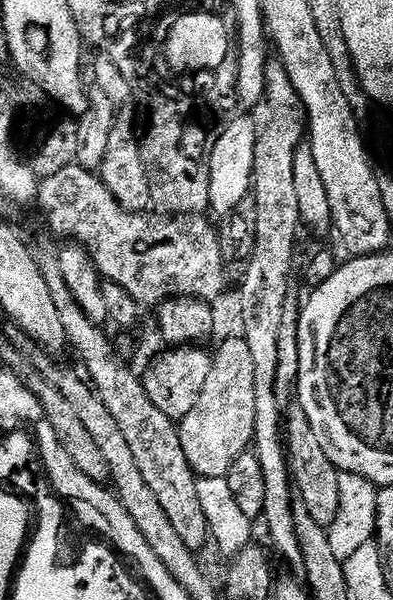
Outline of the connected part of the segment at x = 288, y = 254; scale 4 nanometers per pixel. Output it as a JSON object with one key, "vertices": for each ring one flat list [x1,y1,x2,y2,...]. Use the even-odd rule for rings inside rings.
{"vertices":[[279,58,268,59,265,68,265,94,262,102,256,105,252,114,254,118,263,122,256,131,254,150,254,174,252,176,252,191,257,202,257,222,255,229,257,237,254,239,254,250,248,260,243,276,243,332,242,340,249,346,253,354,253,380,255,382,255,438,253,451,257,462,261,462,261,474,265,474,265,510,262,519,267,520,267,532,275,543,275,548,295,566,302,565,303,554,297,542,297,530,293,522,293,477,289,463,288,447,285,443,285,408,275,393,277,382,277,342,281,338,281,318,285,315,285,298,292,289,291,270,295,256,295,242,302,220,299,210,298,195,294,183,294,169,296,151,305,140,308,123,306,111,297,94,296,87,289,78,288,70]]}

